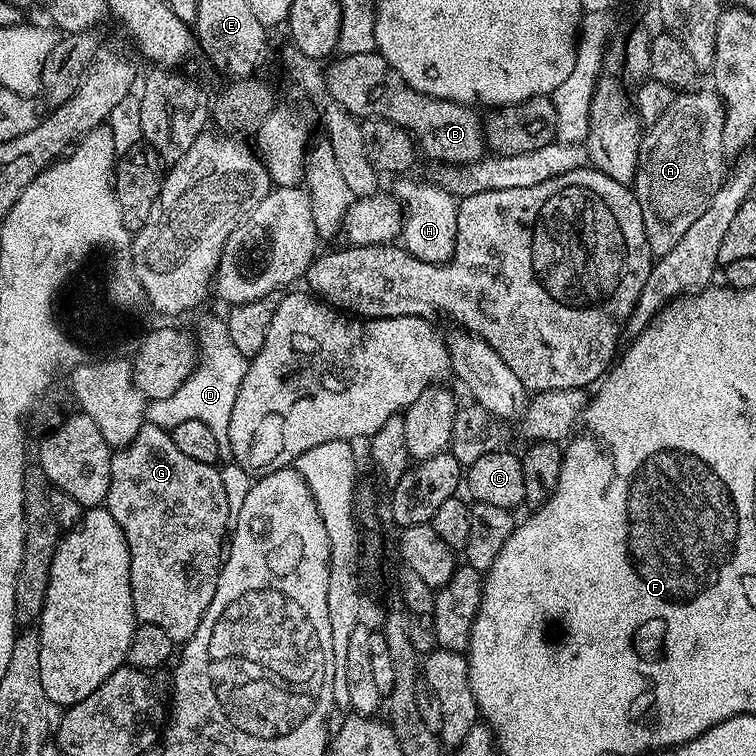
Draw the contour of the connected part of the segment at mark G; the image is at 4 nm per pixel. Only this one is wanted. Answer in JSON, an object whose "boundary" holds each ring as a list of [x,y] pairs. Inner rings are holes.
{"boundary":[[[147,422],[142,424],[137,436],[128,445],[113,451],[110,462],[110,490],[106,507],[110,514],[114,514],[114,522],[122,526],[122,534],[130,550],[130,590],[134,598],[134,614],[139,623],[153,624],[166,630],[166,634],[172,641],[180,646],[183,646],[190,638],[194,638],[194,630],[198,630],[198,622],[202,622],[210,602],[214,602],[214,590],[218,590],[220,565],[223,564],[226,555],[226,537],[230,532],[230,517],[233,515],[234,508],[233,505],[228,505],[228,488],[224,485],[218,469],[216,464],[194,462],[194,458],[186,458],[186,454],[182,454],[182,450],[174,446],[169,429],[159,428],[156,424]]]}

